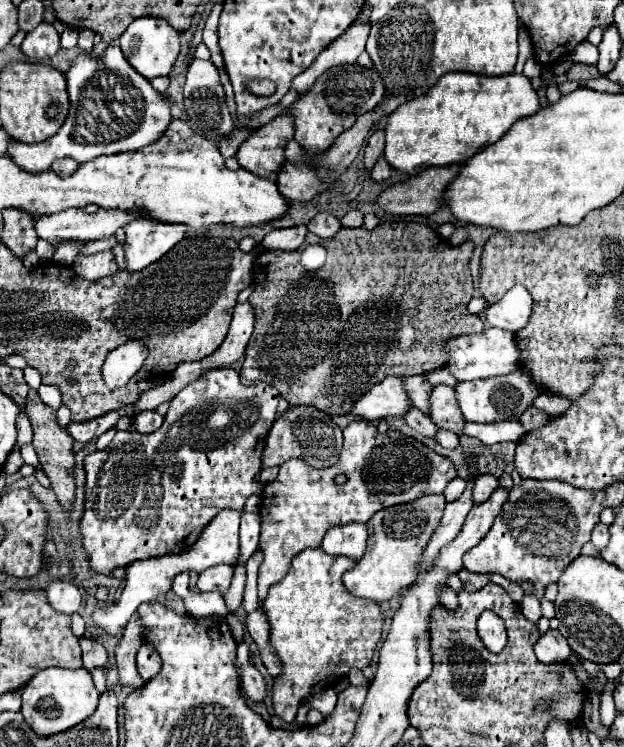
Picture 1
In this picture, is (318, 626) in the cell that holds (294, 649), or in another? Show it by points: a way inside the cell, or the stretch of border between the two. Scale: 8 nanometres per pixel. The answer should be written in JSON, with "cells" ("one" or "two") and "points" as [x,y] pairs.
{"cells":"one","points":[[308,637]]}

